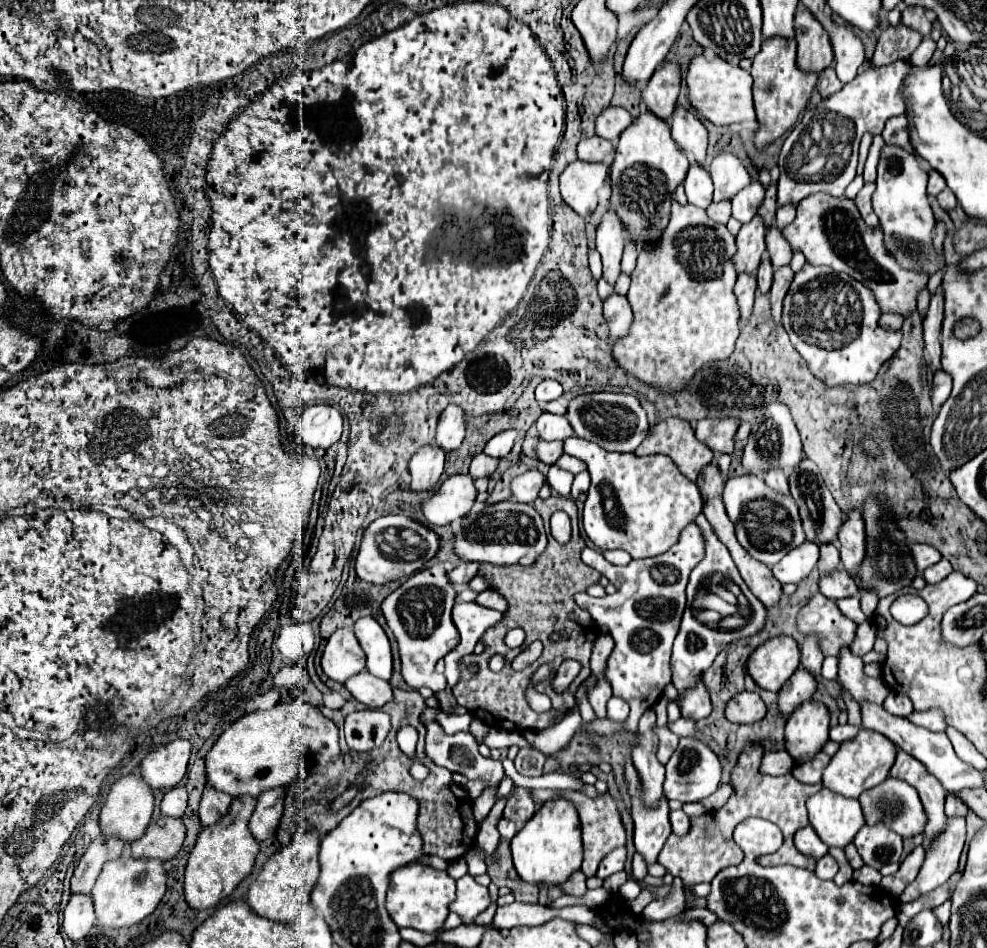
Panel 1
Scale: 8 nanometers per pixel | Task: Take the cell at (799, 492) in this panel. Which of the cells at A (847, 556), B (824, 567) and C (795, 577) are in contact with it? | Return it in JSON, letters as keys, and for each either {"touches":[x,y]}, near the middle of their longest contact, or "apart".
{"A":{"touches":[840,529]},"B":{"touches":[827,544]},"C":{"touches":[812,541]}}

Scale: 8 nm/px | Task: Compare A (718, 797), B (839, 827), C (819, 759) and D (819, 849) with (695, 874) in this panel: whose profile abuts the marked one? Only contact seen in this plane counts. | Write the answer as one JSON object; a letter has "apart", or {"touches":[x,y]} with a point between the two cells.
{"A":{"touches":[719,807]},"B":{"touches":[806,805]},"C":{"touches":[803,781]},"D":{"touches":[798,849]}}

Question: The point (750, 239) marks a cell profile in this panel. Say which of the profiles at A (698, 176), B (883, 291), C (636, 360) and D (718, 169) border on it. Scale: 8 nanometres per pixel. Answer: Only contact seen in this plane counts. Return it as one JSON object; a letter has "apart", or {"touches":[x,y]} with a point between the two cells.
{"A":"apart","B":"apart","C":{"touches":[734,255]},"D":"apart"}

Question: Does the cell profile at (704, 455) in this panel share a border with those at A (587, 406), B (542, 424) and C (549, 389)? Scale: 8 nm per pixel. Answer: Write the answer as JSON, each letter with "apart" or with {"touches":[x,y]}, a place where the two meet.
{"A":{"touches":[643,439]},"B":"apart","C":"apart"}

